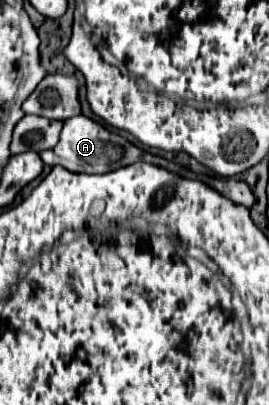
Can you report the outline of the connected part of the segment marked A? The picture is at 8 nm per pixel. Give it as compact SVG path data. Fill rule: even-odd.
M79 114L79 116L73 116L73 118L63 122L63 130L61 130L61 138L59 138L57 146L51 148L51 150L41 152L39 156L47 166L57 166L59 164L59 166L67 168L69 172L105 174L105 172L111 172L115 168L137 162L137 148L131 146L129 142L121 144L121 136L117 136L117 142L115 142L115 148L113 148L111 132L107 128L103 128L101 124L97 124L95 120Z

